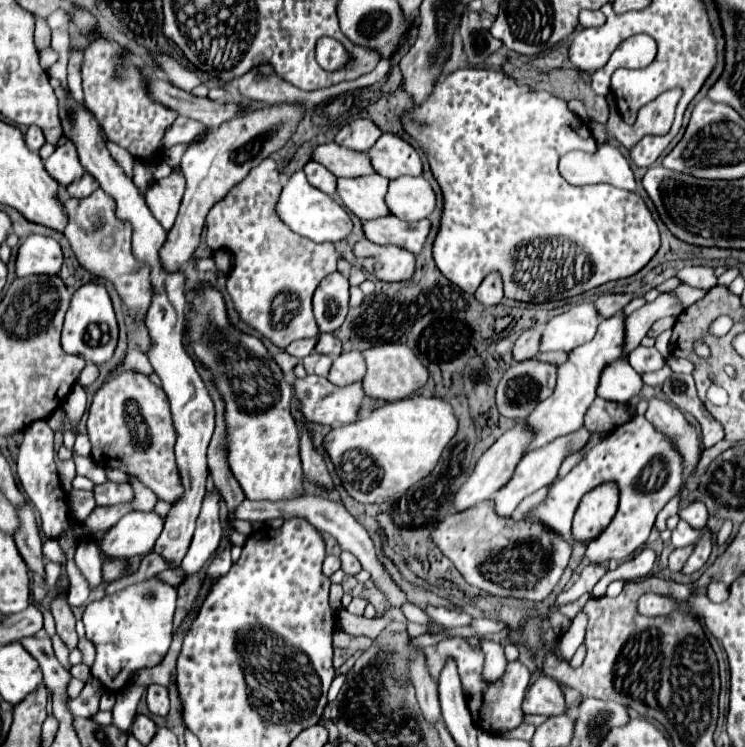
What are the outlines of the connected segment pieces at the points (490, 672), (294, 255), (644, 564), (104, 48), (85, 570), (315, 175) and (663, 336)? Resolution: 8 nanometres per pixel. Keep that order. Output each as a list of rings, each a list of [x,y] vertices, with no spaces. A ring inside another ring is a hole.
[[[489,639],[481,641],[481,649],[485,655],[485,667],[483,667],[483,677],[487,681],[495,681],[497,677],[501,677],[505,673],[507,667],[507,659],[505,659],[505,651],[499,643],[493,643]]]
[[[265,159],[209,209],[207,245],[211,249],[215,249],[215,245],[225,245],[235,255],[235,265],[227,275],[227,291],[241,319],[277,347],[287,347],[295,339],[319,335],[311,311],[311,297],[319,281],[337,269],[337,251],[333,243],[313,243],[293,233],[277,215],[279,195],[279,167],[273,159]],[[281,287],[287,287],[283,291],[297,293],[301,307],[299,313],[283,329],[275,329],[271,325],[271,303],[267,301],[267,297],[273,299],[281,291]]]
[[[643,549],[641,553],[637,553],[633,559],[621,563],[615,570],[608,571],[593,588],[591,595],[601,597],[605,594],[606,587],[614,580],[625,579],[641,579],[648,576],[657,559],[656,554],[651,549]]]
[[[105,39],[91,41],[91,45],[85,49],[85,61],[81,69],[83,93],[87,109],[97,117],[111,141],[125,147],[137,159],[153,161],[159,157],[159,141],[167,127],[171,127],[177,119],[177,113],[161,105],[153,105],[153,101],[145,97],[145,85],[141,85],[141,69],[143,65],[131,55],[123,53],[123,49],[117,49],[115,43]]]
[[[93,541],[79,543],[75,551],[75,565],[81,571],[81,575],[87,579],[89,589],[97,589],[102,580],[102,559],[97,545]]]
[[[309,161],[303,171],[305,171],[305,175],[307,175],[307,181],[309,181],[313,187],[321,189],[321,191],[327,193],[327,195],[335,195],[335,191],[337,191],[337,177],[335,177],[327,167],[323,167],[323,165],[317,163],[317,161]]]
[[[672,329],[665,330],[655,339],[655,348],[666,357],[669,354],[669,342],[672,336]]]

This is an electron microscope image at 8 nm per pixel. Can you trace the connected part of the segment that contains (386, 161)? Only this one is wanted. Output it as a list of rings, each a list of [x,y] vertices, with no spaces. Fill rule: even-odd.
[[[383,133],[369,151],[369,157],[375,171],[387,179],[397,179],[401,175],[417,177],[423,173],[423,163],[415,147],[393,133]]]

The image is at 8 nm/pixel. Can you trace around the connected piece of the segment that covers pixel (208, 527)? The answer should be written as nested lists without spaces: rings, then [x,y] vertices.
[[[217,489],[204,497],[189,553],[185,555],[185,561],[181,565],[181,569],[187,575],[201,571],[213,559],[213,555],[219,547],[221,533],[223,533],[219,518],[219,502],[221,499],[221,494]]]

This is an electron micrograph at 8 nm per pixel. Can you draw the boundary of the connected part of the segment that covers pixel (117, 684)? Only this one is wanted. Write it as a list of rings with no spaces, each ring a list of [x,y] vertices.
[[[149,577],[137,585],[131,585],[119,593],[105,595],[99,601],[91,601],[83,611],[83,623],[87,639],[95,643],[97,657],[91,665],[91,673],[103,681],[111,691],[117,691],[127,685],[131,673],[141,667],[153,667],[163,661],[171,645],[171,623],[175,613],[177,589],[159,583],[155,577]]]

